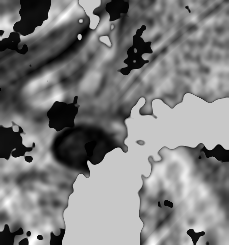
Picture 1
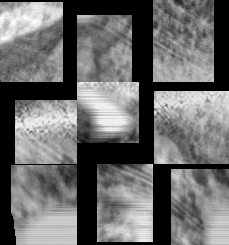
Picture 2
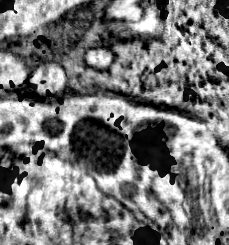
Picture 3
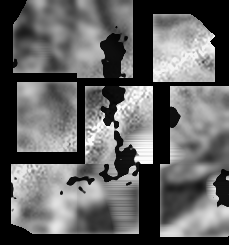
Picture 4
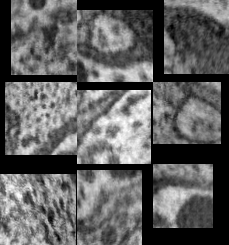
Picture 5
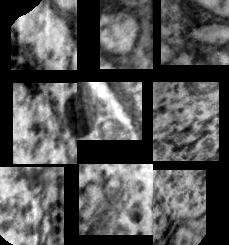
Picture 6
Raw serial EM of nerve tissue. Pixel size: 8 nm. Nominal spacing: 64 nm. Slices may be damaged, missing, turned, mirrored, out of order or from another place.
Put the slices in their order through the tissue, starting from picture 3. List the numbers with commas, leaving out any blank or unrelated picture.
3, 6, 4, 1, 2, 5

